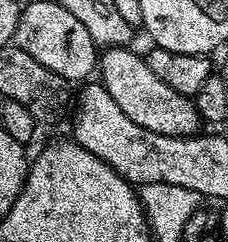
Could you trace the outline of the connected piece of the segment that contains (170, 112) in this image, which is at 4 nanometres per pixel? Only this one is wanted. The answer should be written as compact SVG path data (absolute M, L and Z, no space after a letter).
M110 47L101 54L101 85L108 94L116 99L117 106L124 111L132 123L138 123L159 135L193 137L199 132L200 118L198 109L191 98L180 95L152 71L145 56L140 52L133 53L130 47Z

